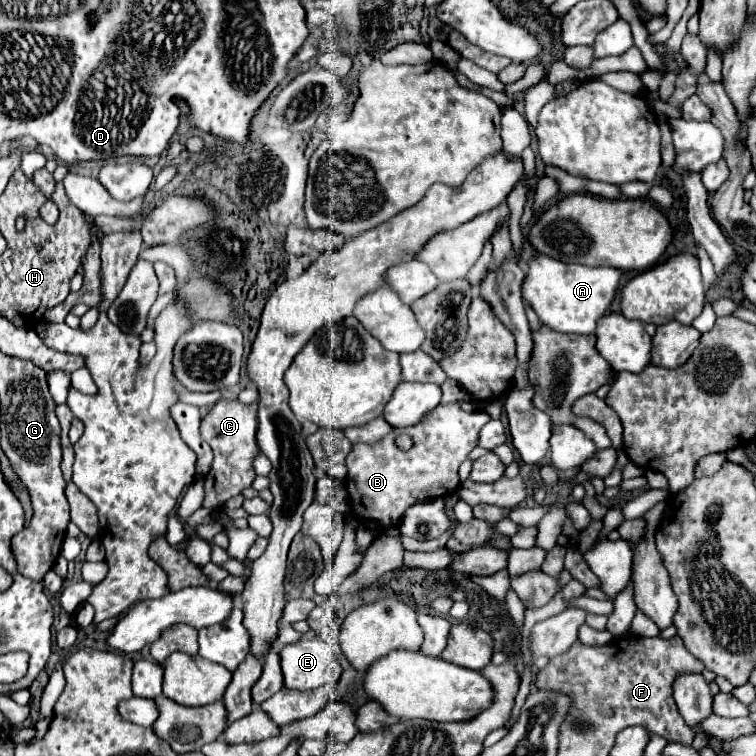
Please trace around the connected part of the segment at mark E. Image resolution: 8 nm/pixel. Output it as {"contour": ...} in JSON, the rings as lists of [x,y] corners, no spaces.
{"contour":[[[302,637],[300,641],[286,645],[280,649],[282,659],[282,673],[284,673],[284,687],[294,691],[312,691],[322,685],[338,685],[338,679],[342,675],[342,667],[334,655],[334,647],[326,641],[320,641],[316,637]]]}

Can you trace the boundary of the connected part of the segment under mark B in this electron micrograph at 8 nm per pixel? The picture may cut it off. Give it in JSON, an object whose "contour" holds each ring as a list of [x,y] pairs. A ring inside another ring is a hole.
{"contour":[[[458,403],[438,405],[418,425],[406,429],[394,429],[384,441],[374,445],[358,443],[346,457],[348,475],[344,479],[352,499],[352,513],[360,521],[376,523],[380,529],[398,527],[404,511],[418,501],[446,497],[460,485],[458,467],[468,459],[470,451],[478,445],[480,429],[490,421],[484,411],[464,413]],[[404,433],[412,437],[414,447],[410,451],[396,447],[396,437]]]}

